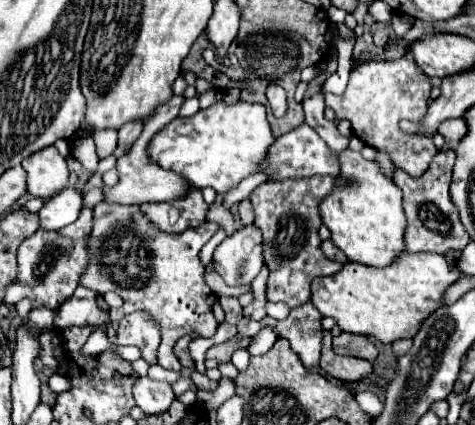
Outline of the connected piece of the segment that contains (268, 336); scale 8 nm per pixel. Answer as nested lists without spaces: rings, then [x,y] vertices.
[[[265,326],[251,338],[251,344],[247,350],[251,354],[265,354],[275,342],[277,342],[277,334],[273,332],[273,326]]]

